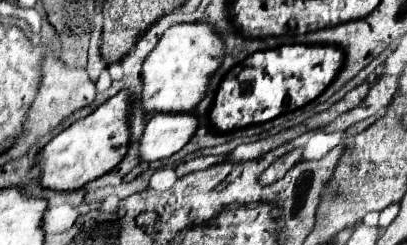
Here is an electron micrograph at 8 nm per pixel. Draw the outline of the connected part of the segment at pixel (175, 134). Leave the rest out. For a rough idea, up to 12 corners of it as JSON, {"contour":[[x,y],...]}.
{"contour":[[193,112],[153,114],[139,160],[179,152],[197,130]]}

